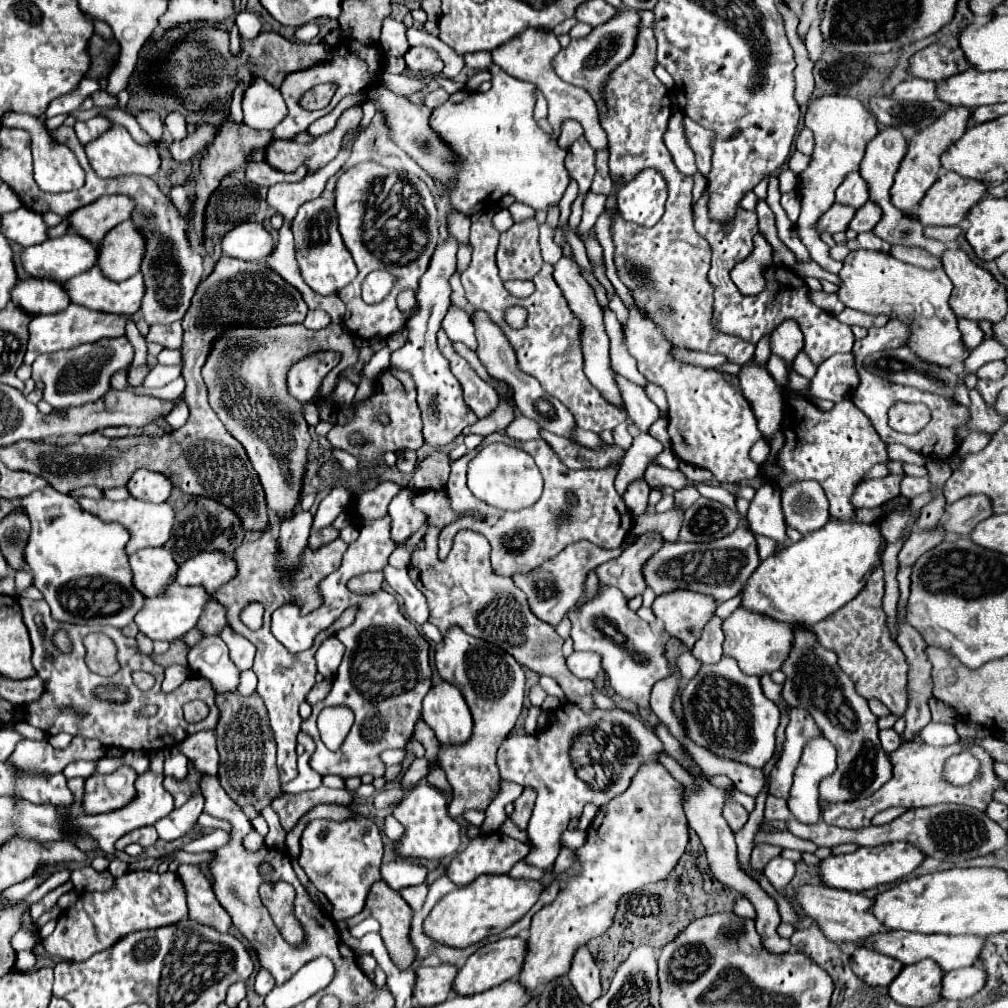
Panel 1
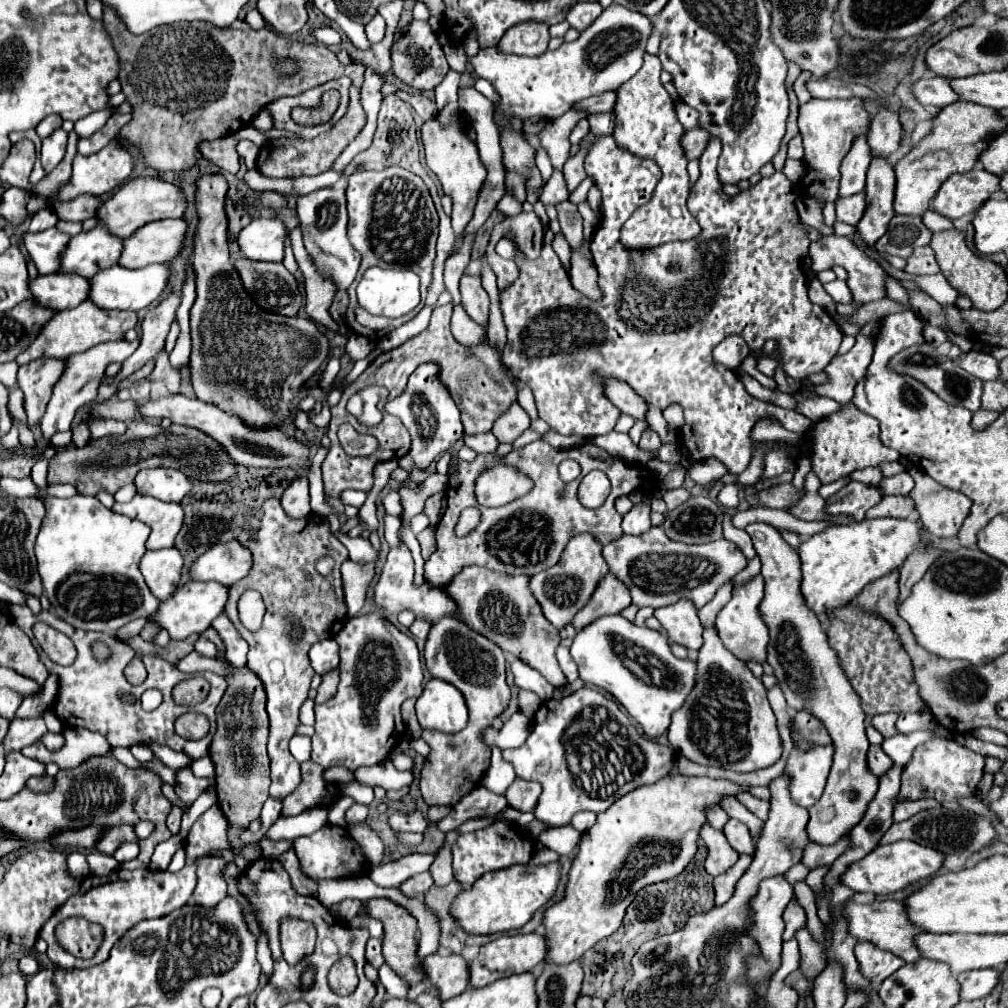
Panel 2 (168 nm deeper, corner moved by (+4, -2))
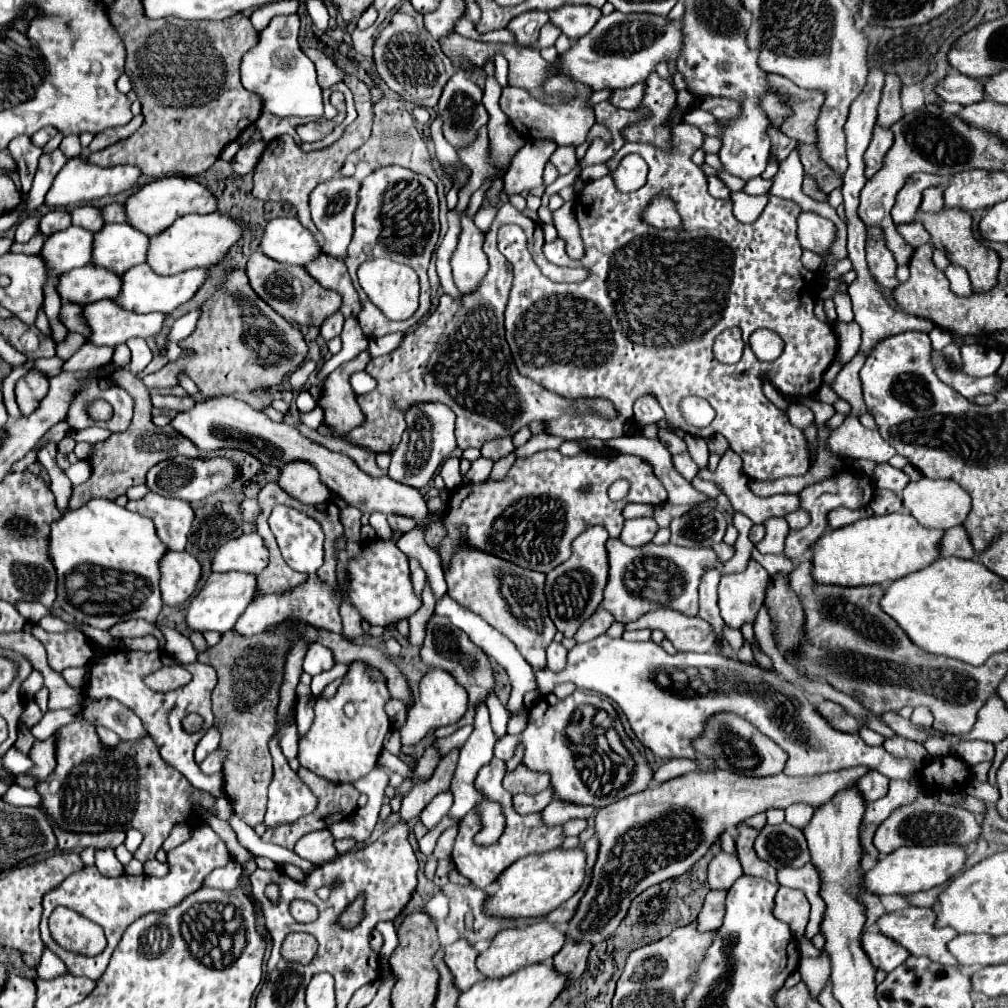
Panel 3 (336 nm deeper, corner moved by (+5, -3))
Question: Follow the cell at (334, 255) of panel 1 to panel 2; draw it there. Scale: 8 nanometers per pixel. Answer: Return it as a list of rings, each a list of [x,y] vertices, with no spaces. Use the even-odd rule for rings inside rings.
[[[321,188],[311,194],[297,198],[297,212],[299,212],[299,224],[303,228],[303,240],[307,252],[313,256],[319,270],[323,270],[327,276],[333,276],[337,288],[349,288],[353,282],[361,256],[359,252],[349,244],[347,238],[347,202],[345,202],[345,190],[333,190],[333,188]]]

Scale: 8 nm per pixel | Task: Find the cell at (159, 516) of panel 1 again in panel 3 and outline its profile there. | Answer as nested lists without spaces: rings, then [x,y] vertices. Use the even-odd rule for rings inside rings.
[[[148,495],[140,501],[128,501],[126,509],[144,513],[156,525],[156,533],[160,541],[172,551],[184,551],[186,535],[194,521],[194,511],[190,503],[180,499],[160,497],[160,505],[156,503],[158,495]]]

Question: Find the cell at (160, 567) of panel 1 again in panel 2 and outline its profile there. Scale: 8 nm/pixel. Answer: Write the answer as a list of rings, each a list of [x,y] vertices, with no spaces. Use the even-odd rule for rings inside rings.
[[[177,548],[147,550],[141,560],[141,572],[151,592],[159,600],[167,600],[179,588],[183,574],[183,556]]]

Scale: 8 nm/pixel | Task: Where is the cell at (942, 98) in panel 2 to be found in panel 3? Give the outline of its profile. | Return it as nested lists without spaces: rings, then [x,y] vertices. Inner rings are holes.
[[[952,71],[944,79],[938,81],[936,93],[942,101],[960,103],[960,105],[970,105],[970,103],[984,99],[982,83],[978,79],[962,75],[958,71]]]

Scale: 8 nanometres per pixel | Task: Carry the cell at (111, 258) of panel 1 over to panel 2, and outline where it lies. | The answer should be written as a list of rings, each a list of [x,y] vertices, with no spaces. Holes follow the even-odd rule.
[[[183,218],[175,220],[157,220],[151,224],[145,224],[135,232],[135,236],[129,236],[123,240],[123,256],[119,260],[121,266],[125,268],[145,268],[149,264],[161,264],[161,262],[173,262],[179,252],[183,250],[185,238],[187,238],[187,228],[189,224]]]

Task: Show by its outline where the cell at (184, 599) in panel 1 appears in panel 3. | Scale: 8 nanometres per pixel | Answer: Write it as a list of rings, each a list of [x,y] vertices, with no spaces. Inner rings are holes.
[[[212,573],[202,589],[190,597],[190,607],[186,613],[186,625],[192,631],[218,631],[226,633],[234,627],[238,615],[252,603],[256,593],[256,577],[246,573]]]

